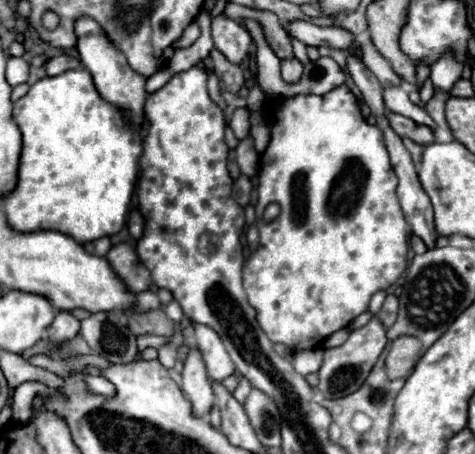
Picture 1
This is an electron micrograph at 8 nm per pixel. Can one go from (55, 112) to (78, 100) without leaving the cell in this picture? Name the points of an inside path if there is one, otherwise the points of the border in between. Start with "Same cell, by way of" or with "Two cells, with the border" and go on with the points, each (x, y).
Same cell, by way of (56, 113)

